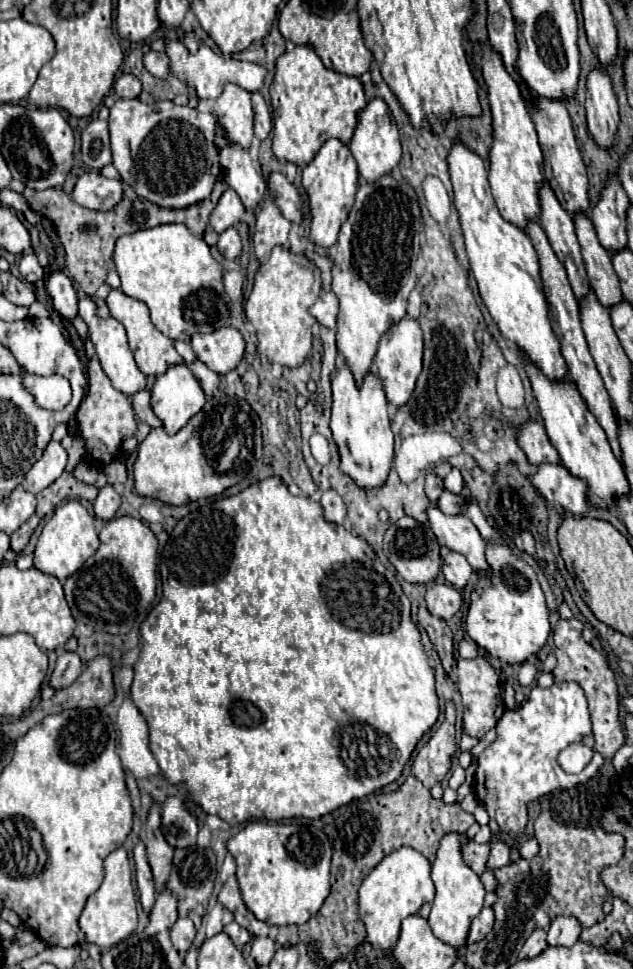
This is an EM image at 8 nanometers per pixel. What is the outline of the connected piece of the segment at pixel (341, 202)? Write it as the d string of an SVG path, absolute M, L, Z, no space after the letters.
M328 139L320 147L316 157L302 169L302 185L310 197L310 209L312 209L310 237L316 245L332 247L338 239L340 225L346 221L354 205L354 195L358 189L358 167L348 145L342 143L340 139Z

